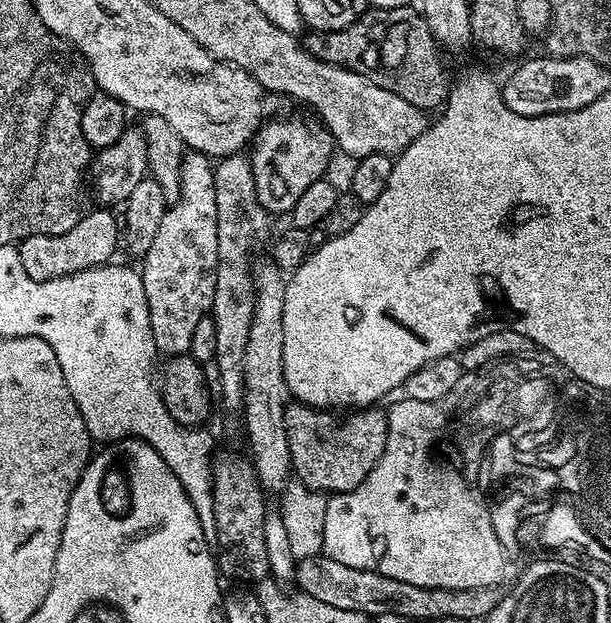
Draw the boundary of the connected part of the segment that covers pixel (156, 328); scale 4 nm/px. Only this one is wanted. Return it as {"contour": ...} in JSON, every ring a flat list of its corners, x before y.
{"contour":[[190,151,180,163,180,195,164,211,164,219,160,219,160,228,156,230,156,239,152,239,152,247,148,247,146,256,140,261,144,295,148,299,148,315,152,323,152,339,159,354,189,354,196,323,200,323,200,319,207,317,214,308,217,266,218,216,214,165,205,153]]}

